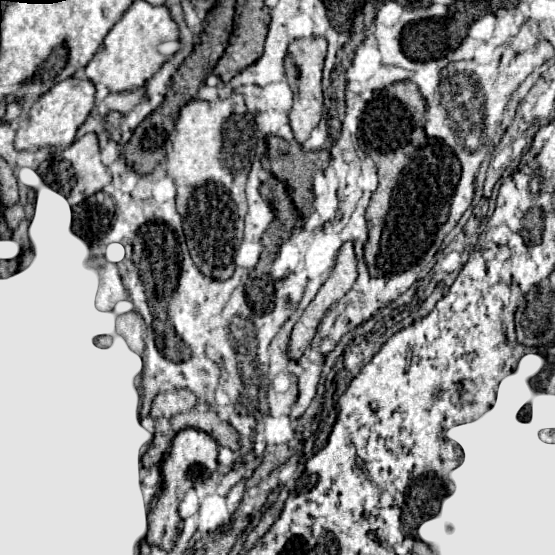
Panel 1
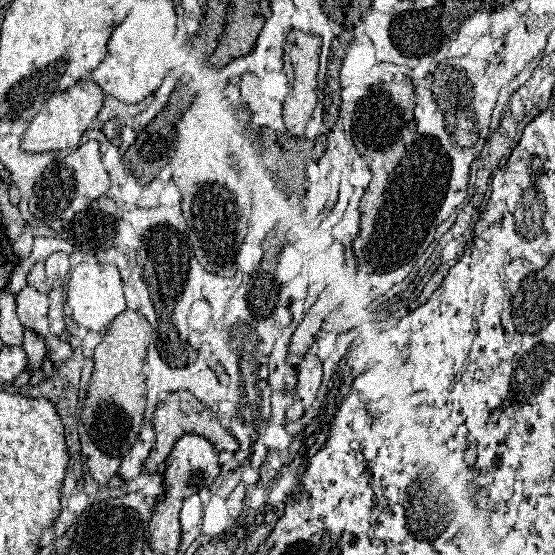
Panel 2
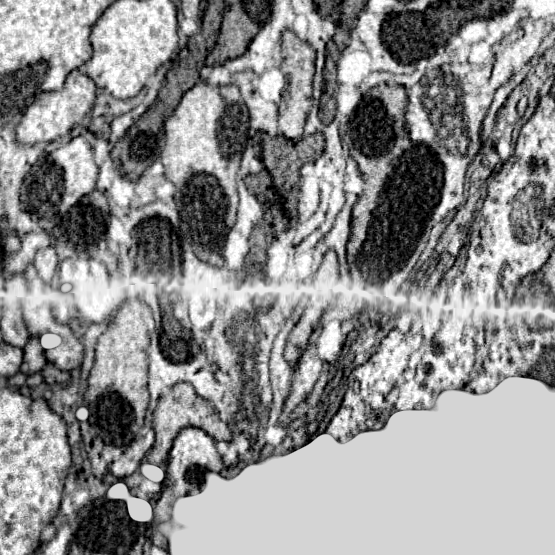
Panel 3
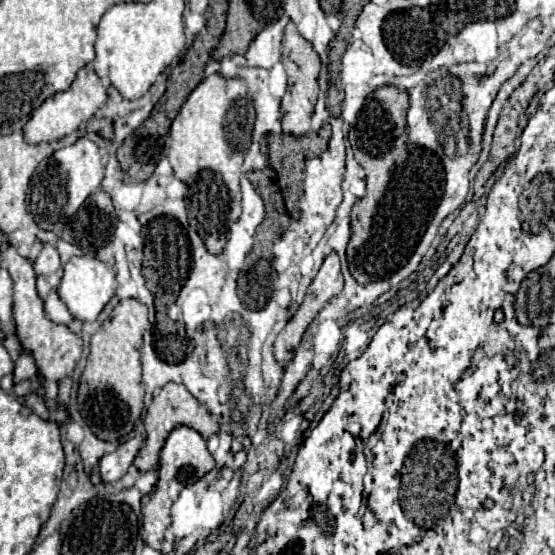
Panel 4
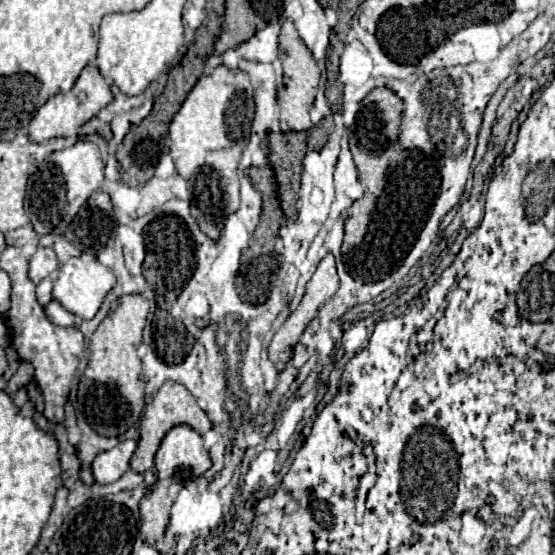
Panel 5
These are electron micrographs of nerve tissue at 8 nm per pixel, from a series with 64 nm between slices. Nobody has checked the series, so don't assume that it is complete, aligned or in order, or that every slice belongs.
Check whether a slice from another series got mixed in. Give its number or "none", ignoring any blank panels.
none

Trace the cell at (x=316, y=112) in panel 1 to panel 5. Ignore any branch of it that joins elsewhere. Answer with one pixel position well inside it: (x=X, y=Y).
(x=301, y=77)

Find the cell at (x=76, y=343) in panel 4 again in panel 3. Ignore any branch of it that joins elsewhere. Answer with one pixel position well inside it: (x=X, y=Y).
(x=65, y=351)

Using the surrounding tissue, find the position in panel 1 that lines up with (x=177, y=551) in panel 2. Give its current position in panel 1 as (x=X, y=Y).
(x=174, y=545)

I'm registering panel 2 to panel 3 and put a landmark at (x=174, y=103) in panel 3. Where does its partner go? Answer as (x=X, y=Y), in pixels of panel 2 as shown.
(x=184, y=108)

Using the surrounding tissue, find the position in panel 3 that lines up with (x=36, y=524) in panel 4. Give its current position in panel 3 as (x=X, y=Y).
(x=42, y=524)

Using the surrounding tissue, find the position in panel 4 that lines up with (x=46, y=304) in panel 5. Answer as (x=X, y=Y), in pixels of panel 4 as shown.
(x=46, y=304)

